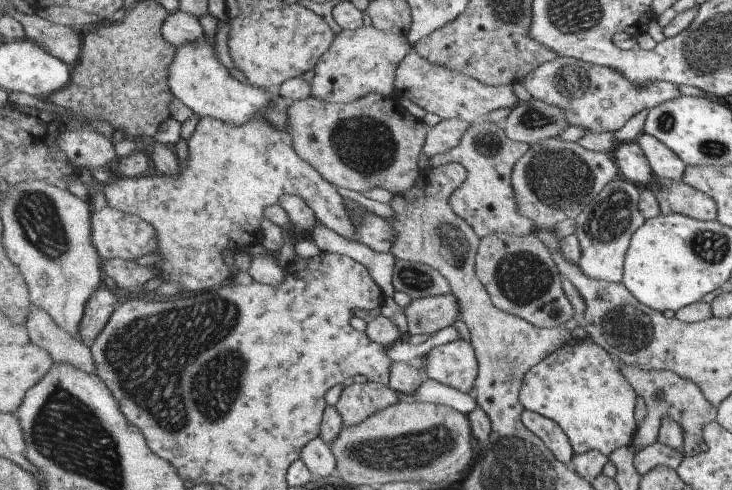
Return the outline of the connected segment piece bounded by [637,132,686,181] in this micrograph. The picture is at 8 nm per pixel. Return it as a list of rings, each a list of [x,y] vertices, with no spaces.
[[[644,132],[637,141],[646,152],[649,168],[657,178],[679,181],[683,177],[686,168],[683,160],[674,151],[669,150],[660,139]]]

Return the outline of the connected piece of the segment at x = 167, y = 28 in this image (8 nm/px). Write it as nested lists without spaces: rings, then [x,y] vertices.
[[[185,10],[170,14],[162,29],[162,34],[167,42],[177,48],[189,43],[200,41],[204,37],[203,28],[199,20]]]

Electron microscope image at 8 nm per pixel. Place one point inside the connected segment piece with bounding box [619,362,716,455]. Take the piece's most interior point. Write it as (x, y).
(665, 394)

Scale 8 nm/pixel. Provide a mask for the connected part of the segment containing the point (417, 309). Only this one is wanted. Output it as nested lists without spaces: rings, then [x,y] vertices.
[[[451,292],[446,295],[412,300],[405,308],[409,334],[431,334],[459,320],[459,299]]]

